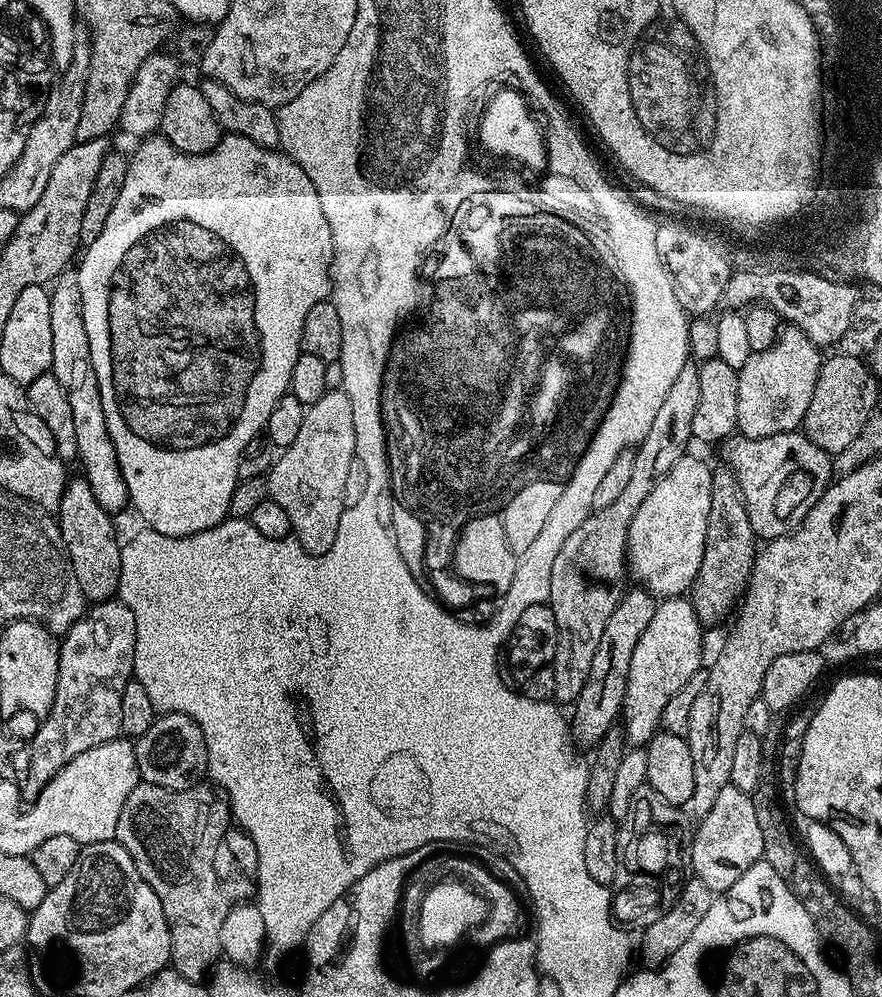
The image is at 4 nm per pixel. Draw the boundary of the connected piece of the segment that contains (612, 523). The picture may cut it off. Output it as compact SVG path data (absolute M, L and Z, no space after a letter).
M695 363L685 364L674 386L670 386L650 430L646 430L646 438L635 449L630 482L626 482L620 497L610 502L610 506L597 508L589 514L582 526L562 542L562 550L558 550L558 558L554 558L554 570L550 570L548 579L548 604L558 622L558 650L550 666L554 670L554 697L561 705L571 705L578 694L582 694L582 686L588 684L590 665L594 663L598 642L602 642L606 622L610 622L610 614L614 614L626 591L628 531L638 506L646 502L646 494L650 494L658 477L669 472L689 451L688 444L693 443L692 423L694 410L698 410L699 373Z

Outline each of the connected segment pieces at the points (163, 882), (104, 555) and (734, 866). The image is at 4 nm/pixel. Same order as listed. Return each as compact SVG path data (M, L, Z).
M141 782L137 784L135 790L130 794L130 798L126 798L126 806L122 806L122 814L118 814L118 826L116 827L116 839L128 851L130 858L134 858L134 862L138 866L138 874L142 874L144 881L152 887L154 894L158 894L158 898L162 902L162 914L166 914L166 922L170 930L170 942L172 943L171 967L182 978L195 981L199 981L201 979L200 975L204 971L207 973L221 959L220 935L222 934L222 922L226 919L226 914L230 914L233 905L245 903L254 892L253 873L249 869L248 873L240 865L240 860L236 857L236 852L232 849L231 842L228 841L228 827L233 827L234 819L227 797L217 791L215 787L209 786L210 788L207 788L206 784L201 782L193 788L187 788L181 792L171 792L162 786L154 786L153 784Z
M82 478L69 479L64 487L64 497L58 509L58 523L62 542L74 566L74 578L82 586L85 601L99 602L113 599L120 591L120 571L122 570L121 537L116 537L113 517L94 498L90 486Z
M733 784L722 786L718 798L714 798L714 806L710 806L710 814L699 817L692 833L692 851L690 853L690 872L695 879L706 882L714 894L727 892L750 866L757 864L764 855L762 846L762 829L758 827L758 814L754 814L754 802L747 792L738 790Z

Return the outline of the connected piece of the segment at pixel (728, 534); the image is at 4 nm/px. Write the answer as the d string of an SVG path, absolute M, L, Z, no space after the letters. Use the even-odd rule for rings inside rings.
M719 467L712 468L710 518L706 522L702 566L698 566L696 581L690 589L694 614L698 614L701 625L708 630L715 624L722 623L728 615L733 615L752 576L752 563L755 562L758 551L758 538L750 526L750 514L746 514L744 495L738 486L738 478L731 468Z

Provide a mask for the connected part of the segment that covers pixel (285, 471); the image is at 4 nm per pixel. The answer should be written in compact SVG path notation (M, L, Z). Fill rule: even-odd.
M329 390L325 396L318 398L318 402L307 405L304 417L302 418L302 426L299 427L299 433L295 436L294 442L289 444L288 448L283 449L273 459L271 468L266 473L268 482L268 494L274 501L278 502L278 506L282 506L282 510L286 510L287 516L290 518L290 526L292 527L292 536L300 545L304 547L305 552L309 552L311 556L320 556L324 552L330 550L330 546L334 546L334 538L338 538L338 522L342 518L345 510L344 495L346 494L346 473L350 470L350 462L356 459L356 439L354 438L354 410L350 407L350 398L342 390Z

